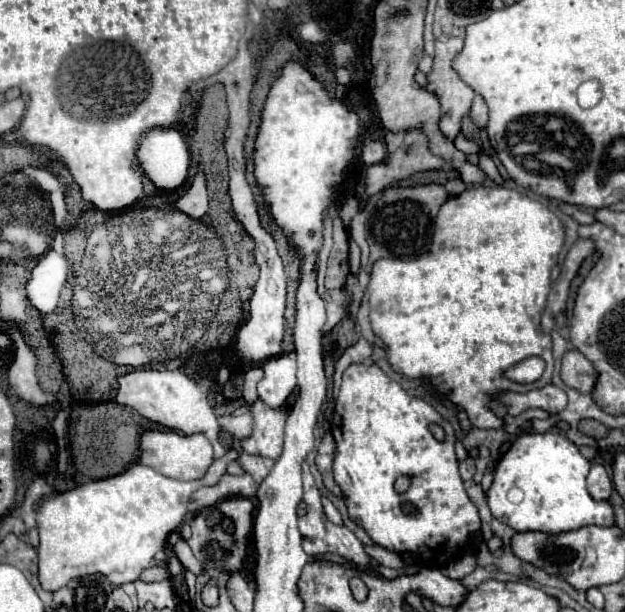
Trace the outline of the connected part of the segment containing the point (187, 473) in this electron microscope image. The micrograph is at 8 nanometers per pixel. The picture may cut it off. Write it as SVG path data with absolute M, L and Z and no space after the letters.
M145 431L139 443L137 463L149 465L165 477L179 481L201 479L213 461L213 449L205 435L179 435L177 431Z

